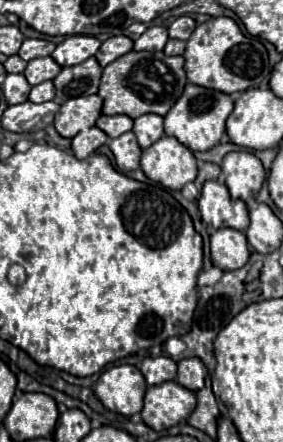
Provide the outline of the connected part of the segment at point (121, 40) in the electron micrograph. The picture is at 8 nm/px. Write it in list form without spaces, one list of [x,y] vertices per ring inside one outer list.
[[[117,35],[117,37],[109,37],[97,51],[97,61],[101,67],[107,67],[111,61],[119,59],[121,55],[129,53],[133,49],[133,41],[127,35]]]

